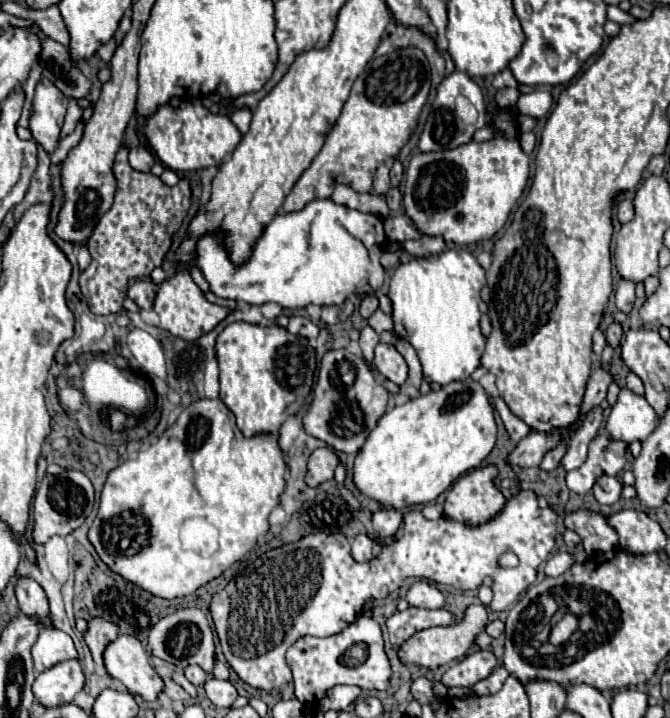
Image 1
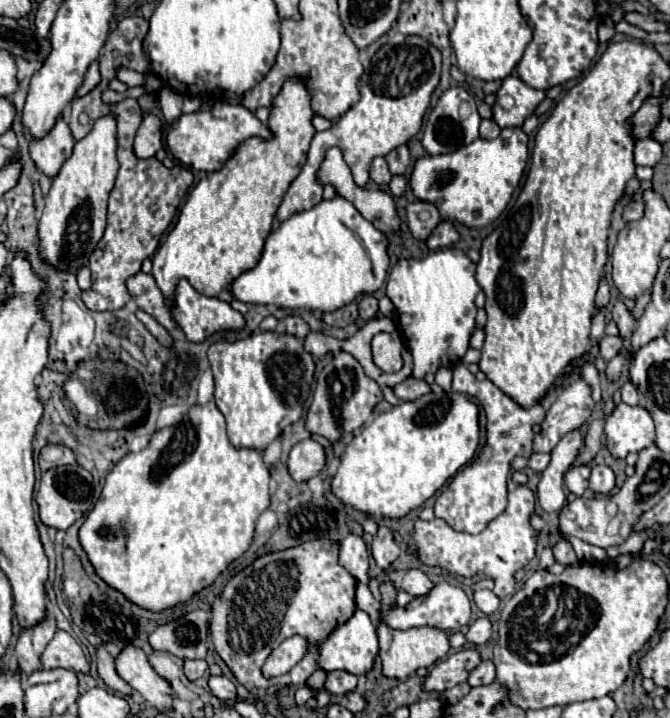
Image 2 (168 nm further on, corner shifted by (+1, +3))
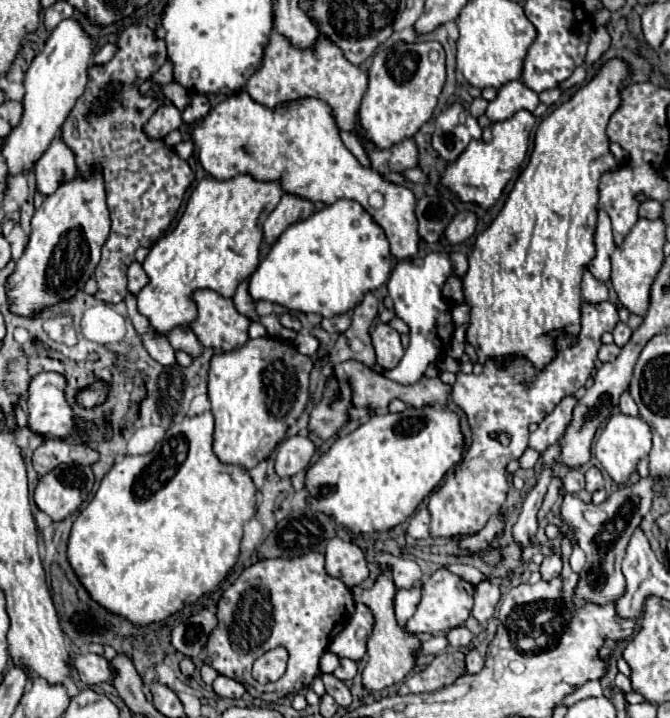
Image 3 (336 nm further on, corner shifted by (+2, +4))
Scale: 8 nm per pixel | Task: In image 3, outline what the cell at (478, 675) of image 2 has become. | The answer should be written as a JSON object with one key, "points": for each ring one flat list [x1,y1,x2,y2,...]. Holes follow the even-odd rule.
{"points":[[472,649,472,651,466,655,466,671,468,671,468,673,480,673,482,667,484,667,484,657,482,657,476,649]]}

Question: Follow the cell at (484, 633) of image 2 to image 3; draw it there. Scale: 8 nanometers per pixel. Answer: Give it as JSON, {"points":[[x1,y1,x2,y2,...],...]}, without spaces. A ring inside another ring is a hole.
{"points":[[456,627,456,629,448,631,448,641,450,641,452,647,466,647,466,645,470,645,472,637,474,637,474,633,468,631,466,627]]}

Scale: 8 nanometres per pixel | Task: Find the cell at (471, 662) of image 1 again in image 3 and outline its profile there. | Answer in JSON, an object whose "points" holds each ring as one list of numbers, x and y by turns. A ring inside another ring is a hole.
{"points":[[446,651,434,657,434,661,424,669,414,675,410,675,398,689,400,695,408,693,430,693,438,691,442,687,452,685,458,677,466,673,464,665,464,653,462,651]]}

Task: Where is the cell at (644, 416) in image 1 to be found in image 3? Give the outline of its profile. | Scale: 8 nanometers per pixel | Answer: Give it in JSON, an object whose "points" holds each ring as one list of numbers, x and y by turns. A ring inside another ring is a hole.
{"points":[[614,413,608,419,604,431,600,433,600,437,596,441,594,455,602,463,602,467,608,471,608,475,618,485,624,485,628,481,630,473,636,469,636,463,650,453,650,447,652,447,652,429,642,417,630,417,624,413]]}

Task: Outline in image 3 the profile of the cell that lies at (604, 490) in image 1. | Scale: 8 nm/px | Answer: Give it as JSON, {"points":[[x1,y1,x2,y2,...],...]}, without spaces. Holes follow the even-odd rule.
{"points":[[590,467,586,471,586,491,594,493,598,489,604,489,604,475,598,467]]}

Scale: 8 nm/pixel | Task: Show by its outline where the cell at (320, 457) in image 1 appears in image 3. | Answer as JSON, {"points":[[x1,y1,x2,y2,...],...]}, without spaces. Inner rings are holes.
{"points":[[290,437,278,447,276,455,276,473,280,477,292,477,298,471,304,471,314,455,316,447,308,437]]}

